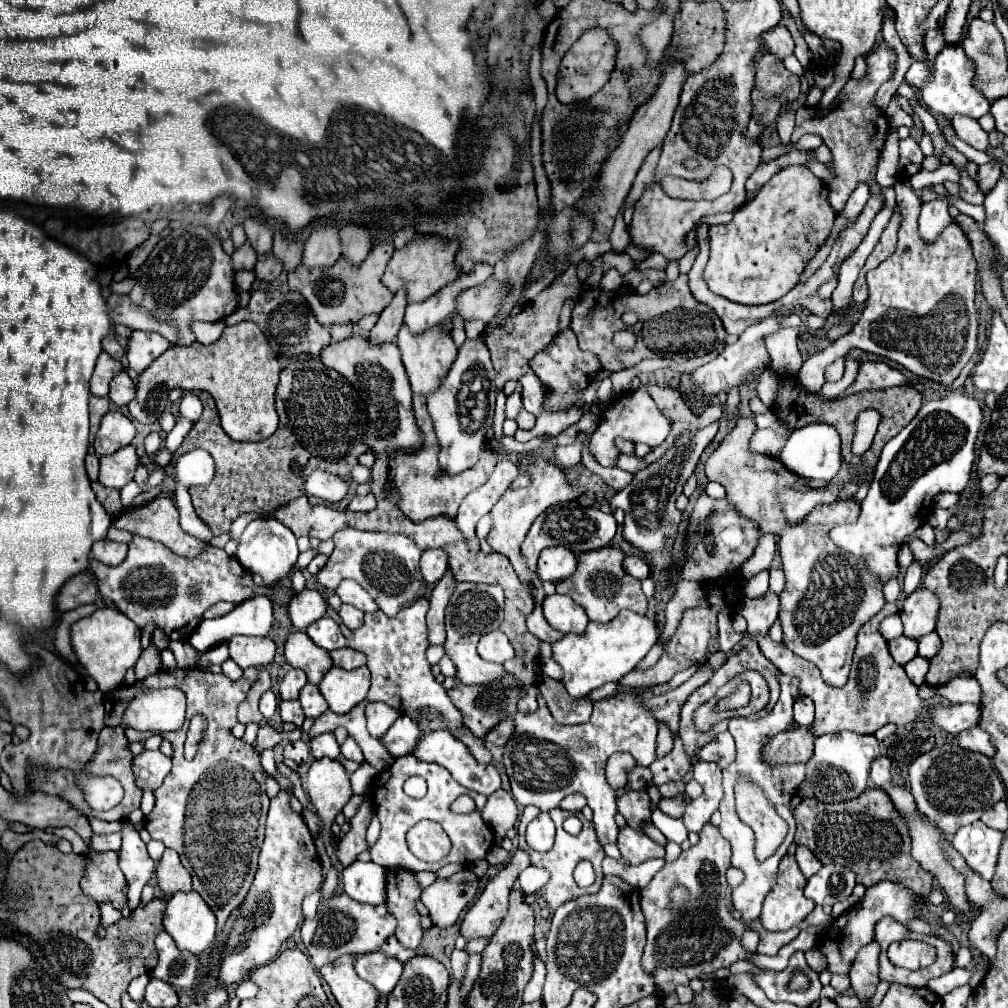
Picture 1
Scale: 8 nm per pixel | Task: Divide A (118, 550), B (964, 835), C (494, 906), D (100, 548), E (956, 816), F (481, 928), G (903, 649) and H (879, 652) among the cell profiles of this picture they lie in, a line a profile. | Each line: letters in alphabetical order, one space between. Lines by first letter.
A D
B
C F
E
G
H

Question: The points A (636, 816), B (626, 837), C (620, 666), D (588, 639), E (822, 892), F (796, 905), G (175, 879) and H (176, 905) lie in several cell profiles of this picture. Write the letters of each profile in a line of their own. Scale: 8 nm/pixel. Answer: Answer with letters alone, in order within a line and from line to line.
A
B
C D
E
F
G
H

